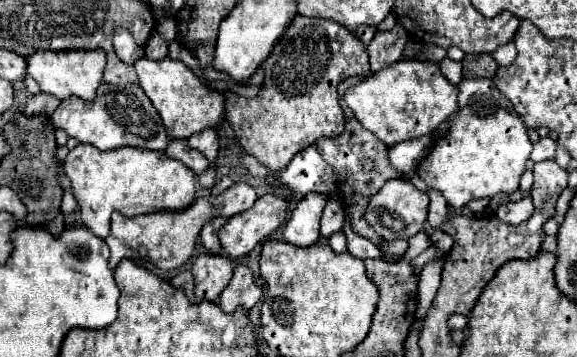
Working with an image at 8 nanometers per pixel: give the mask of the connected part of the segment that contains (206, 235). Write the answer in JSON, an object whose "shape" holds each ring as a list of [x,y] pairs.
{"shape":[[[214,217],[214,219],[210,219],[204,227],[202,227],[202,231],[200,231],[200,241],[202,241],[202,245],[210,251],[210,253],[218,253],[218,255],[222,255],[222,247],[220,247],[220,243],[218,243],[218,231],[222,229],[222,225],[226,223],[226,217]]]}

